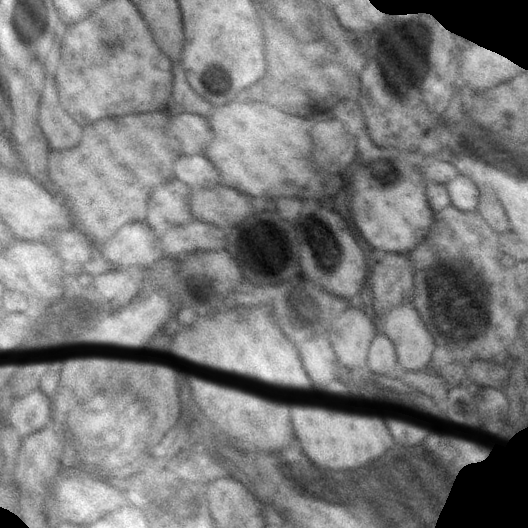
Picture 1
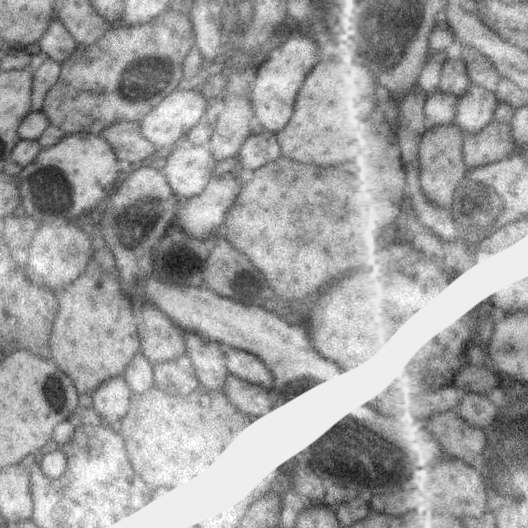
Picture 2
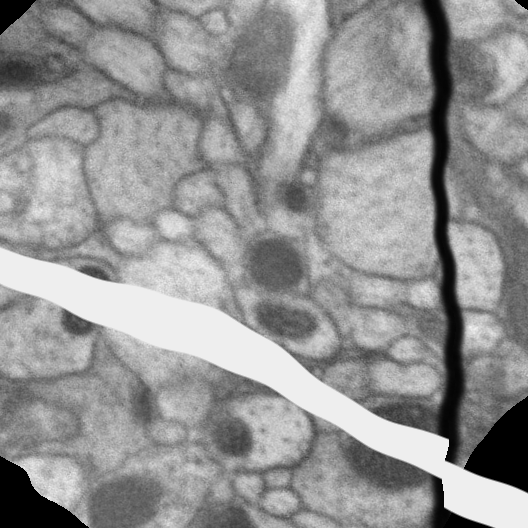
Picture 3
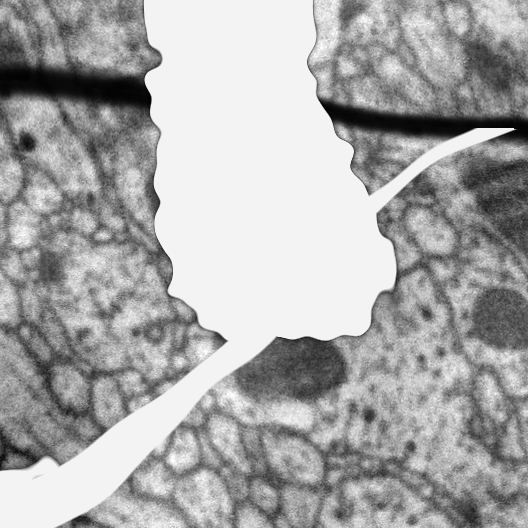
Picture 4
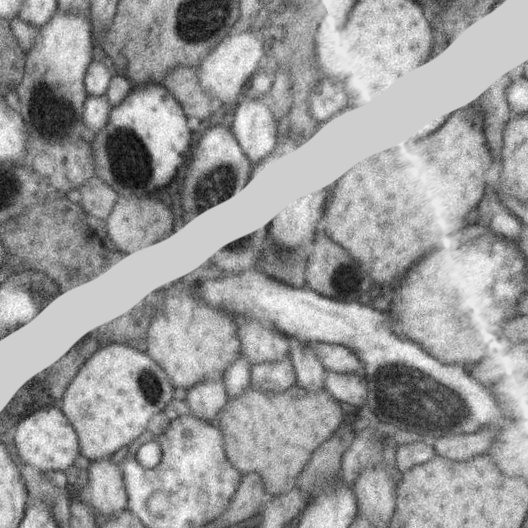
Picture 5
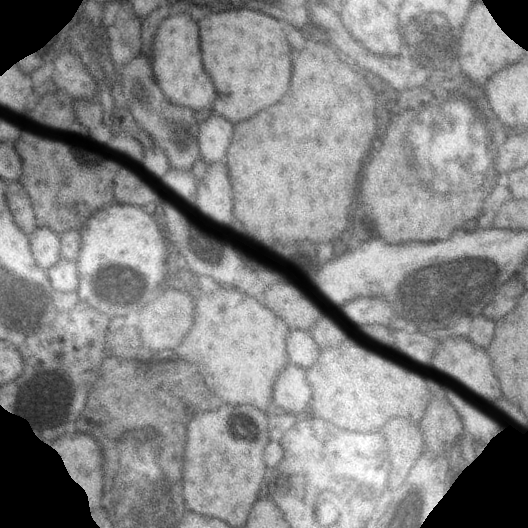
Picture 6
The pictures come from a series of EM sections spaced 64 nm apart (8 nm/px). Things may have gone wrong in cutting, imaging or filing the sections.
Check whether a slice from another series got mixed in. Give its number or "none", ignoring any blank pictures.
4

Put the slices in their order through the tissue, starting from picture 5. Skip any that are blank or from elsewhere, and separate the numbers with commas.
5, 2, 6, 3, 1

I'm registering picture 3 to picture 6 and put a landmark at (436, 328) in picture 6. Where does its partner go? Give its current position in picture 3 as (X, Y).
(221, 65)

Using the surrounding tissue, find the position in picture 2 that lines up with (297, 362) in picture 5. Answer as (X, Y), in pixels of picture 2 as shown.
(197, 363)

